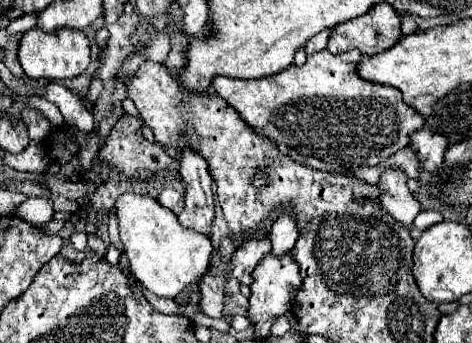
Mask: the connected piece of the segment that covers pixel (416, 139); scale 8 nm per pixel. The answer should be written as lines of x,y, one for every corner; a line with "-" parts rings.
423,127
421,131
411,135
411,147
421,159
421,167
429,173
435,173
445,161
445,151
449,143
439,133
433,133
433,129

